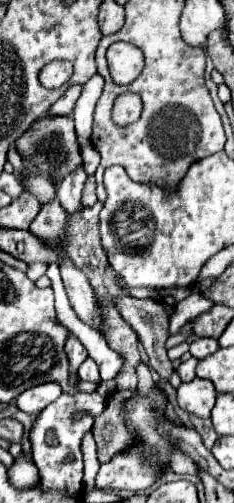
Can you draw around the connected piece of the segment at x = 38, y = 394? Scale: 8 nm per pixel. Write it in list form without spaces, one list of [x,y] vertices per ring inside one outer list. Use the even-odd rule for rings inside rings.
[[[38,384],[34,388],[28,388],[16,398],[16,406],[28,414],[42,412],[50,402],[54,402],[62,394],[60,384]]]

